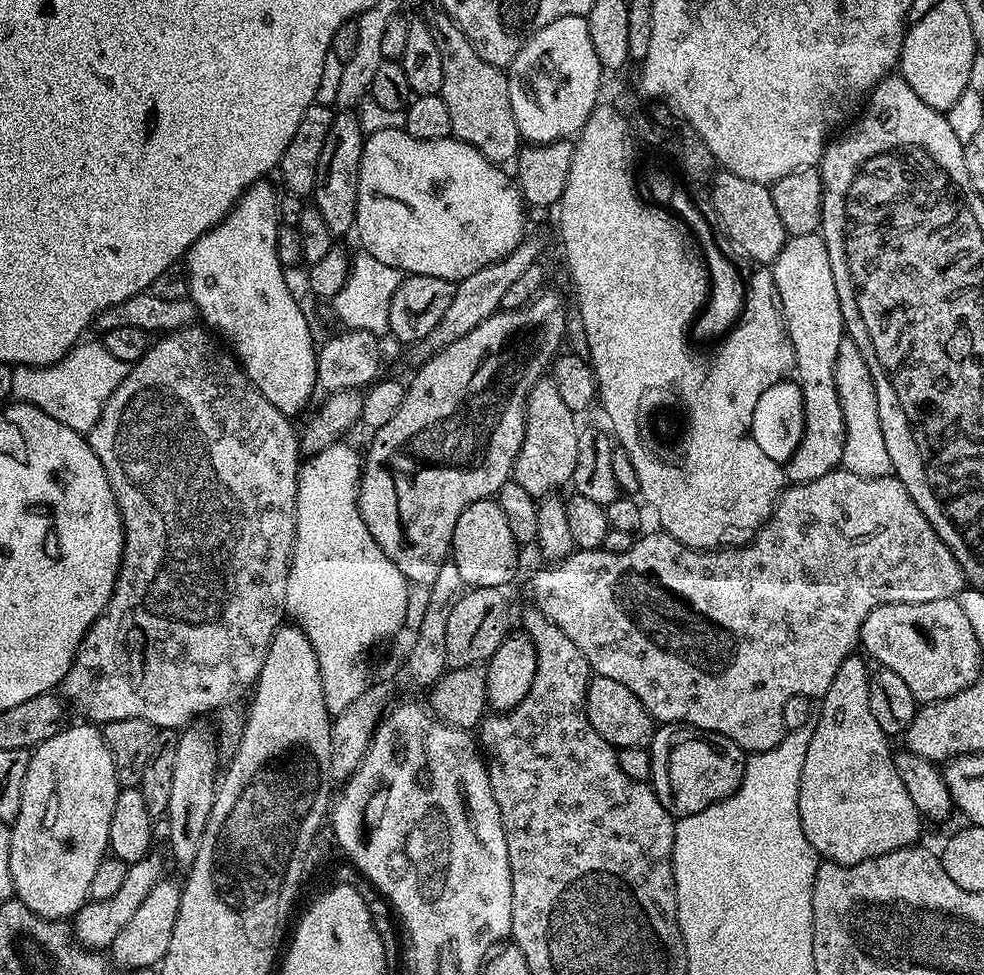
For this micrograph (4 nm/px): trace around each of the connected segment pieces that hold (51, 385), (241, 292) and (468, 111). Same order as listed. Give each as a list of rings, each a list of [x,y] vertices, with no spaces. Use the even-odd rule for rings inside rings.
[[[84,342],[71,348],[58,362],[44,368],[13,367],[12,400],[34,406],[50,414],[50,418],[58,418],[62,426],[70,426],[70,430],[87,434],[98,422],[108,399],[128,377],[129,367],[126,362],[114,358],[103,342]]]
[[[267,179],[258,180],[255,184],[249,186],[239,200],[236,201],[236,205],[229,210],[228,215],[220,221],[216,227],[210,229],[206,234],[202,234],[202,238],[198,238],[193,244],[188,247],[186,253],[186,261],[188,260],[188,268],[186,267],[186,275],[188,278],[188,296],[193,304],[196,305],[196,310],[199,319],[205,325],[216,323],[220,327],[220,332],[226,339],[232,343],[231,351],[234,353],[235,359],[238,361],[243,373],[252,381],[253,386],[257,388],[273,406],[277,408],[283,416],[289,418],[296,418],[296,415],[303,410],[308,404],[308,399],[312,396],[312,388],[317,387],[316,383],[316,354],[318,351],[317,345],[312,345],[312,332],[308,329],[308,320],[304,317],[302,309],[296,305],[296,300],[292,297],[292,292],[288,289],[288,280],[286,275],[286,269],[283,264],[280,263],[278,258],[278,250],[276,249],[276,233],[278,231],[278,192],[268,185]]]
[[[429,6],[422,19],[434,34],[438,54],[442,54],[442,86],[438,95],[450,110],[452,136],[464,144],[474,146],[491,164],[504,166],[515,161],[522,137],[514,110],[510,106],[510,86],[505,69],[495,68],[483,60],[466,38],[466,34],[445,12]]]

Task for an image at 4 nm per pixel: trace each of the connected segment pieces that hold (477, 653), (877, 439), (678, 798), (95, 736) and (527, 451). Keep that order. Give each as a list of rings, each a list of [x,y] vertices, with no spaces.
[[[472,588],[455,601],[446,625],[446,664],[449,669],[483,665],[509,635],[508,604],[499,588]]]
[[[845,339],[838,346],[836,359],[836,389],[844,415],[843,467],[859,476],[887,476],[892,472],[890,454],[886,454],[886,442],[882,438],[882,426],[878,418],[876,387],[872,372],[853,340]]]
[[[695,731],[678,743],[668,756],[668,782],[671,800],[669,809],[673,815],[689,816],[700,813],[712,804],[717,804],[740,788],[746,763],[743,751],[732,739],[716,732]]]
[[[91,722],[79,723],[73,728],[61,727],[37,748],[31,749],[30,766],[22,786],[22,806],[18,818],[10,826],[8,838],[8,865],[15,899],[34,910],[34,914],[51,920],[75,917],[89,899],[94,870],[98,870],[109,851],[110,818],[118,791],[114,762],[103,731]]]
[[[541,378],[540,381],[528,392],[528,401],[524,404],[524,441],[516,455],[516,461],[512,463],[511,479],[526,490],[533,498],[543,498],[553,495],[563,484],[567,485],[572,478],[572,471],[578,462],[578,438],[580,432],[576,428],[577,413],[562,402],[562,394],[558,394],[558,386],[555,379]]]

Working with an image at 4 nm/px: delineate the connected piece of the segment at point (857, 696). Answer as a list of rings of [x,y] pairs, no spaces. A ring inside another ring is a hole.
[[[856,654],[848,656],[846,662],[842,662],[842,666],[838,666],[838,674],[834,674],[834,682],[830,682],[830,686],[824,691],[822,697],[824,705],[821,708],[819,705],[818,715],[815,717],[812,737],[810,738],[810,746],[806,746],[806,762],[802,762],[800,793],[798,794],[798,814],[802,822],[802,830],[806,834],[810,846],[816,851],[817,857],[842,865],[873,860],[875,856],[890,854],[899,848],[913,847],[919,841],[916,839],[920,836],[920,823],[922,823],[920,811],[914,806],[914,802],[910,802],[910,794],[906,794],[906,786],[902,786],[902,778],[898,778],[898,770],[892,761],[894,748],[888,745],[891,744],[890,737],[882,730],[882,726],[878,726],[874,714],[870,714],[870,686],[868,685],[870,668],[867,668],[858,657],[859,655]]]

